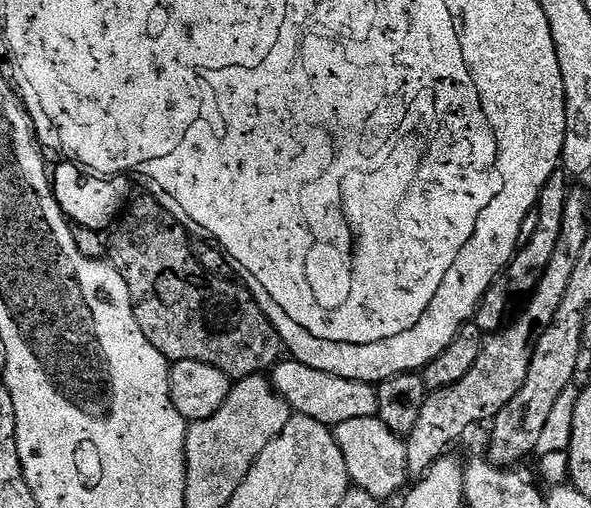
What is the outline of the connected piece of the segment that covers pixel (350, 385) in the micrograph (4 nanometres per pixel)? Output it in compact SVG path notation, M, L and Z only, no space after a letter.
M296 360L278 361L271 371L274 390L287 400L293 414L302 414L311 420L319 420L319 424L335 428L347 420L363 420L375 418L379 408L377 388L374 383L360 382L344 378L331 372L323 372L319 368L311 368Z

